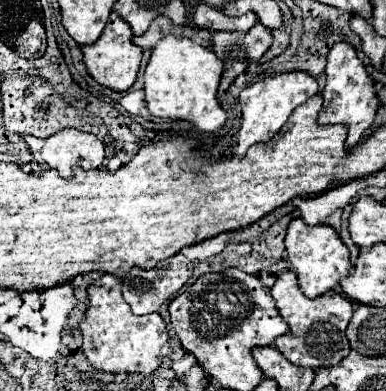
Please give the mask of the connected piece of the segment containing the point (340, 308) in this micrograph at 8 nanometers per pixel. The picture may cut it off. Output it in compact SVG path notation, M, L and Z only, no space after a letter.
M294 271L276 275L276 283L270 291L272 291L272 297L276 299L276 307L278 307L280 315L284 317L284 321L290 327L290 331L286 335L280 335L274 341L276 349L282 355L286 355L288 361L302 365L302 367L310 367L310 369L320 369L320 367L336 365L342 357L346 357L350 353L350 345L344 335L348 321L352 317L350 299L346 299L334 291L328 291L328 293L320 295L318 299L308 299L300 291Z

